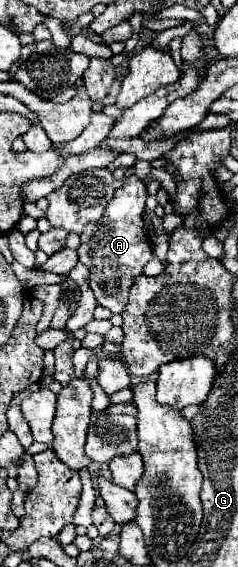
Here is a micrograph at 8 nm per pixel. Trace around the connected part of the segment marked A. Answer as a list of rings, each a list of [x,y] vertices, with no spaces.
[[[129,176],[125,184],[115,190],[113,200],[107,204],[103,218],[99,222],[87,224],[81,234],[79,246],[79,262],[89,268],[91,290],[97,298],[97,304],[109,308],[113,314],[121,314],[127,306],[129,288],[135,278],[143,272],[143,266],[151,260],[151,244],[145,236],[143,228],[143,210],[147,200],[147,188],[137,176]]]

